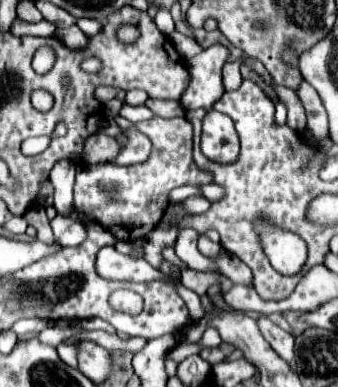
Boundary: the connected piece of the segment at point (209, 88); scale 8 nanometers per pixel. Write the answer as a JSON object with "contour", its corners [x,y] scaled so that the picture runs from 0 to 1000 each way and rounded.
{"contour":[[[642,111],[553,158],[565,214],[536,251],[536,271],[547,282],[624,282],[654,240],[666,240],[666,225],[654,214],[654,173],[672,163],[678,142],[678,127]]]}

